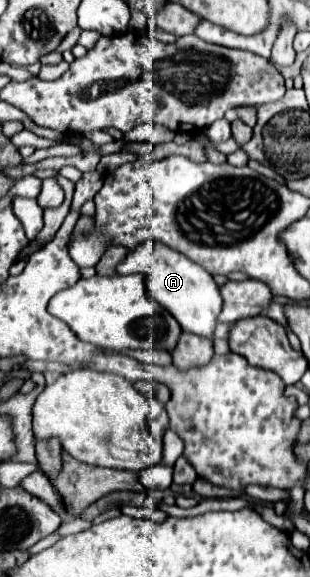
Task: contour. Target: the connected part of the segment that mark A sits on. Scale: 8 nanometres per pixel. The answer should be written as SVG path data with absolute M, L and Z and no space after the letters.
M153 241L153 259L155 261L149 273L145 275L149 295L155 297L155 301L159 301L159 305L163 305L179 321L183 331L211 339L213 329L217 325L217 315L223 305L219 287L213 281L213 277L201 265L195 265L191 259L169 249L159 241Z

